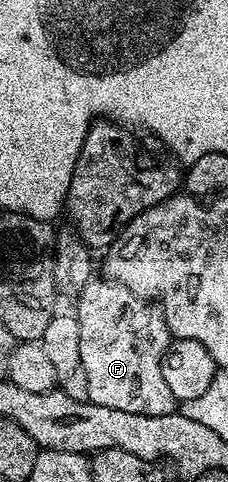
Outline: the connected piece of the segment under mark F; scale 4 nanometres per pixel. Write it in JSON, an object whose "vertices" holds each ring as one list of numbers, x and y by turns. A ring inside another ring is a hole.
{"vertices":[[92,278,84,288,78,289,79,301,73,314,81,326,81,366,85,366,87,399,97,406,109,406,112,410,129,410,129,414,160,416,176,411,177,401,169,394,169,386,161,374,161,358,173,337,158,304,133,294,115,280]]}

